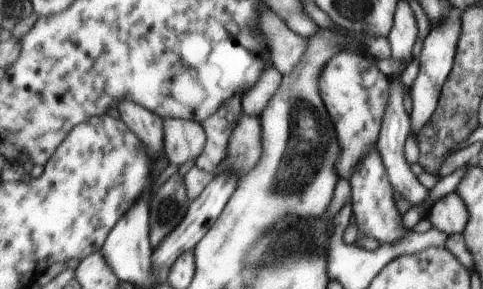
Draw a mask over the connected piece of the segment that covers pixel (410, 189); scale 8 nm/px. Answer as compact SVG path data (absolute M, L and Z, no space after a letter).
M400 73L392 75L392 81L395 81L391 88L390 103L386 107L386 115L383 116L382 131L379 133L375 149L382 156L383 165L386 166L386 173L389 175L390 184L403 199L406 199L410 205L423 205L425 199L429 197L429 191L419 182L418 178L411 172L409 164L405 162L403 156L403 141L409 134L409 117L403 109L403 93L406 89L399 81Z

